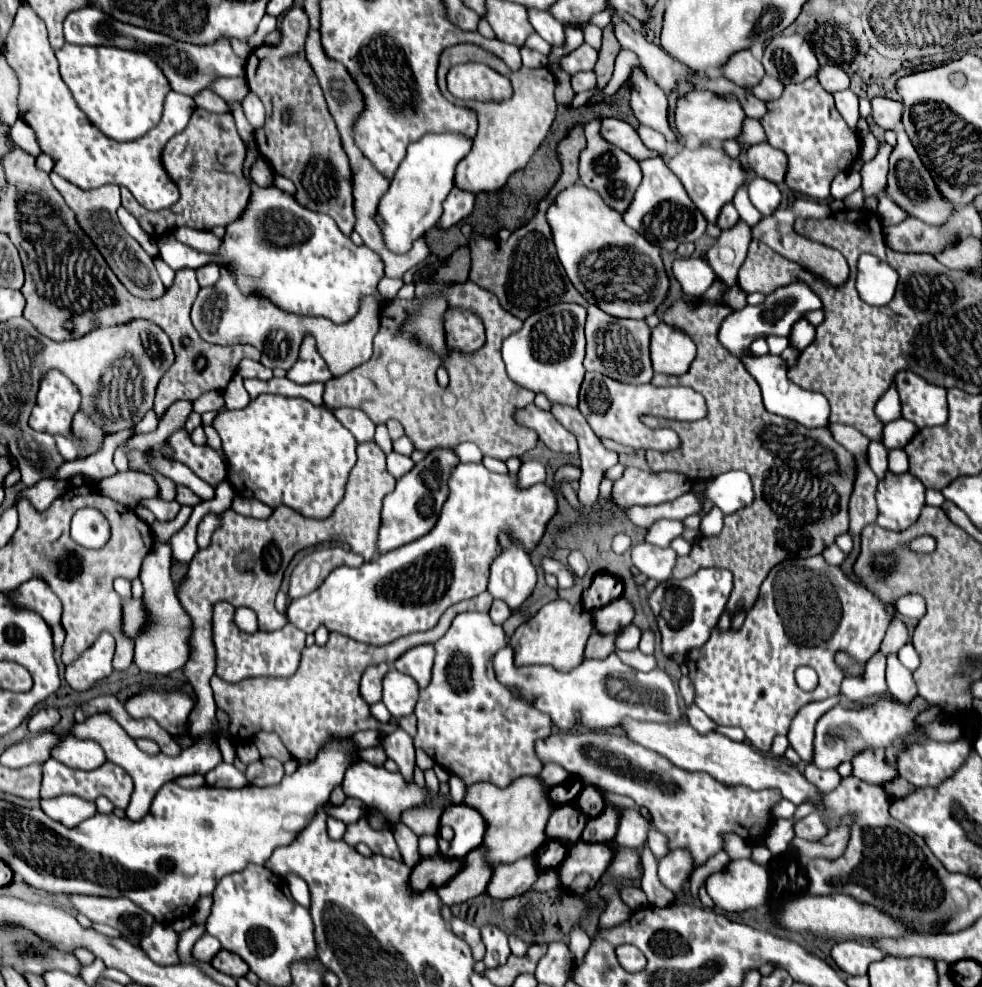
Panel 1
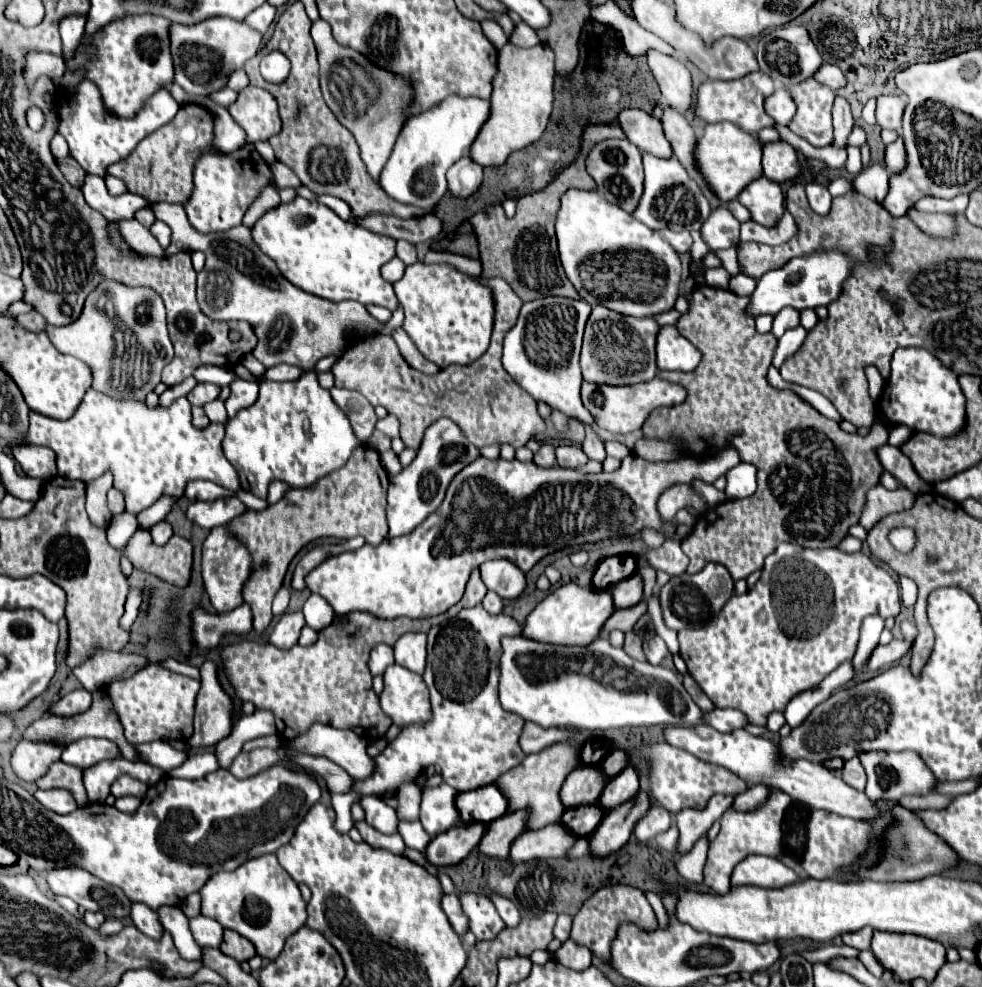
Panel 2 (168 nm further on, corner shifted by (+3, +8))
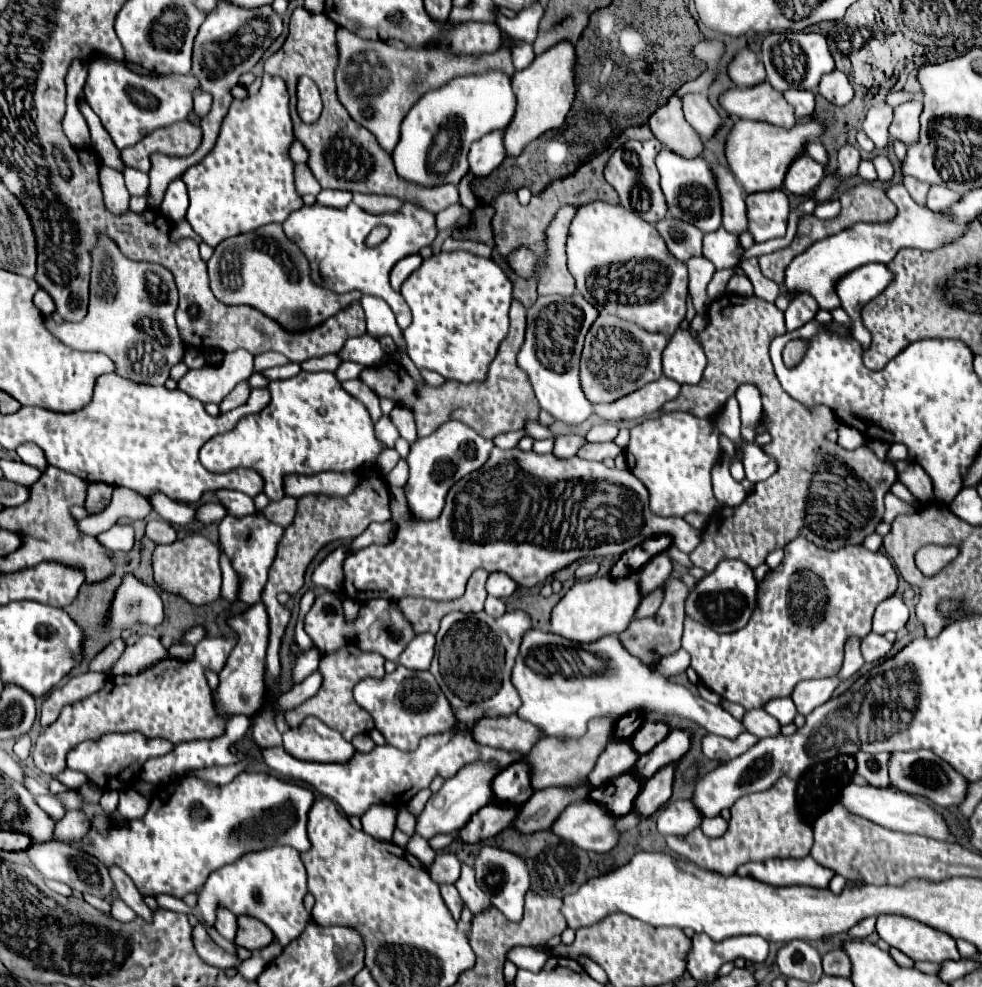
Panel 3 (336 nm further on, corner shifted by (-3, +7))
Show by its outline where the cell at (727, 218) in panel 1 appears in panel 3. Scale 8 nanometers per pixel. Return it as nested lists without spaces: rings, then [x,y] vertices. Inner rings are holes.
[[[716,229],[712,233],[704,235],[704,257],[714,263],[716,269],[728,269],[738,265],[738,259],[742,255],[738,237],[732,233],[726,233],[726,229]]]

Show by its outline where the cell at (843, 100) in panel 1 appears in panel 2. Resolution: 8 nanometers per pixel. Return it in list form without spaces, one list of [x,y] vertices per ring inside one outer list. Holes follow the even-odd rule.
[[[836,96],[832,116],[834,116],[834,146],[844,148],[846,146],[846,138],[848,138],[852,126],[854,126],[852,110],[850,110],[850,104],[848,104],[846,98]]]

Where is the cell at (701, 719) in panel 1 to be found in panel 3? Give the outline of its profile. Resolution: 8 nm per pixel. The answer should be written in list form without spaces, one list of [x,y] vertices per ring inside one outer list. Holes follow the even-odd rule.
[[[752,709],[744,715],[742,723],[746,725],[746,731],[750,731],[756,737],[776,737],[780,735],[780,723],[768,715],[764,709]]]

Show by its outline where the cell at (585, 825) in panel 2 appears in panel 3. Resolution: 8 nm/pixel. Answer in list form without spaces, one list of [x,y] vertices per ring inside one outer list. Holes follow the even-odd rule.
[[[628,771],[624,775],[610,779],[602,787],[592,789],[590,799],[610,807],[610,811],[616,813],[616,815],[626,815],[626,813],[632,811],[634,797],[640,793],[642,783],[644,781],[634,771]]]

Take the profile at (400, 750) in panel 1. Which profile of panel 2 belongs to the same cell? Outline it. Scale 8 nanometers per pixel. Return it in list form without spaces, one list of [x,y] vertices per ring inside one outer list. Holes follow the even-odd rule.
[[[404,782],[398,788],[398,818],[418,820],[418,808],[420,808],[420,788],[414,782]]]

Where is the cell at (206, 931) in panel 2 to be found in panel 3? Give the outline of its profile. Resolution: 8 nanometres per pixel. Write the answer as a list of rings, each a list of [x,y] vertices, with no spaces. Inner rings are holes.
[[[218,907],[218,913],[216,913],[216,931],[228,939],[228,941],[234,941],[236,937],[236,929],[238,929],[238,923],[236,923],[236,917],[230,909],[226,907]]]

